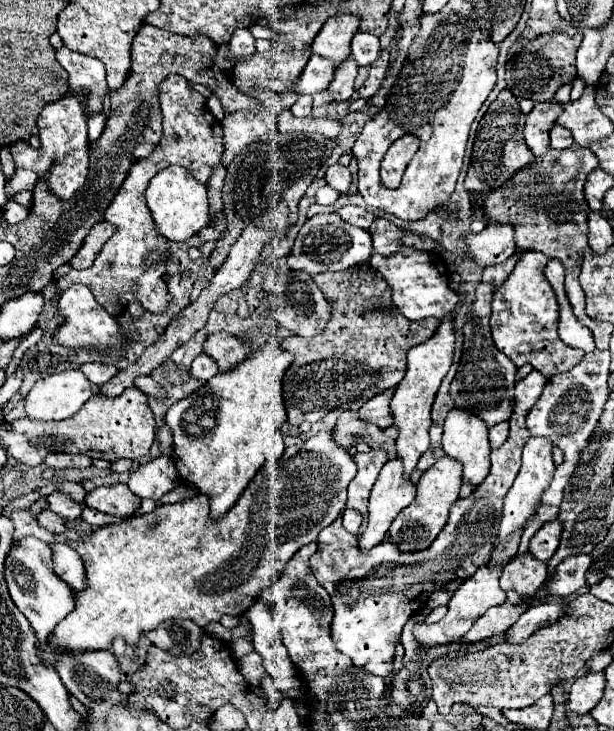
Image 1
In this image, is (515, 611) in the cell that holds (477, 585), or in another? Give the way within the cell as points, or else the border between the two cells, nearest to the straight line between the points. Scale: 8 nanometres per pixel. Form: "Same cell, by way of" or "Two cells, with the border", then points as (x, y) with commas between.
Two cells, with the border (462, 642), (463, 637), (470, 631), (470, 628), (491, 607), (503, 605), (503, 603), (505, 603), (506, 600)

